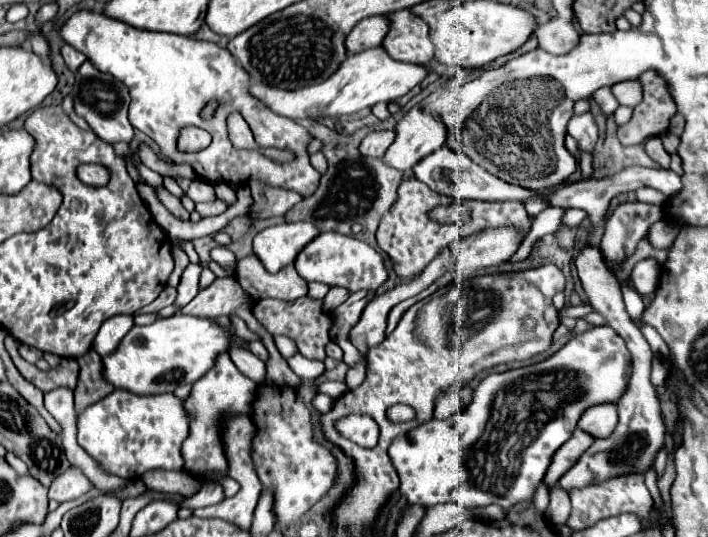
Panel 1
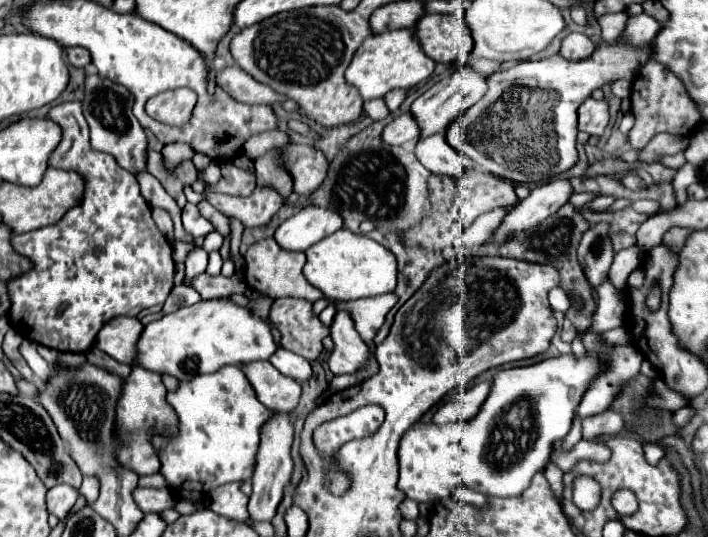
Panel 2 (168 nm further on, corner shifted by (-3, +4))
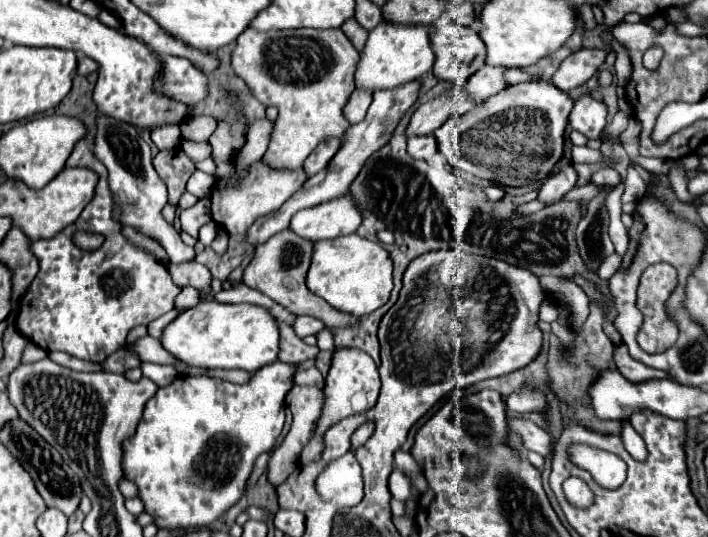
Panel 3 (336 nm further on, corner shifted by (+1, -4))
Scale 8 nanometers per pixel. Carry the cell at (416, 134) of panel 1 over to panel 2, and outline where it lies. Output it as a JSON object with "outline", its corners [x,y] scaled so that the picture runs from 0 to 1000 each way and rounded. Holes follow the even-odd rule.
{"outline":[[[664,121],[647,128],[644,136],[621,147],[619,155],[613,155],[599,177],[593,177],[585,192],[582,192],[582,214],[588,214],[593,240],[596,240],[596,255],[613,251],[613,248],[627,248],[630,236],[636,233],[638,222],[644,222],[644,214],[650,214],[653,207],[658,207],[661,199],[667,199],[672,188],[678,188],[684,181],[684,173],[689,169],[686,158],[686,140],[675,136],[672,128],[667,128]]]}

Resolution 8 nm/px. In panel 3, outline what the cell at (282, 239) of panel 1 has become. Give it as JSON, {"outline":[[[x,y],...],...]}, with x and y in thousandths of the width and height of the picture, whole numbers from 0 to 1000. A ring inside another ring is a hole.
{"outline":[[[483,363],[458,382],[421,393],[410,412],[410,426],[427,445],[441,445],[446,453],[455,445],[494,438],[506,426],[508,412],[511,408],[503,378],[492,363]]]}

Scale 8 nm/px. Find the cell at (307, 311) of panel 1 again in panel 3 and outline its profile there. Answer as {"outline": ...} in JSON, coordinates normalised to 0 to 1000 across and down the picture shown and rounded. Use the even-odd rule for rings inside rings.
{"outline":[[[395,601],[395,657],[393,669],[407,676],[407,680],[424,680],[435,669],[446,669],[449,661],[449,646],[444,642],[432,642],[412,613],[412,605],[407,601]]]}

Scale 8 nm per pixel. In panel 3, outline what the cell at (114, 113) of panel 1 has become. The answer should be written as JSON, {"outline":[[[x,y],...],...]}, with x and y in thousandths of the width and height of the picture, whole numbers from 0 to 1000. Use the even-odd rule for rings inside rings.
{"outline":[[[138,210],[130,285],[153,315],[153,341],[155,341],[155,352],[161,359],[164,389],[167,389],[167,382],[175,382],[175,389],[167,393],[167,408],[175,419],[195,423],[201,434],[223,445],[229,453],[229,460],[234,464],[234,471],[240,479],[240,490],[266,490],[266,486],[271,486],[274,482],[274,464],[260,456],[251,430],[229,408],[226,393],[237,378],[234,345],[229,341],[229,333],[218,318],[212,274],[203,266],[203,259],[195,251],[195,244],[178,225],[169,225],[169,222],[155,218],[150,210]]]}

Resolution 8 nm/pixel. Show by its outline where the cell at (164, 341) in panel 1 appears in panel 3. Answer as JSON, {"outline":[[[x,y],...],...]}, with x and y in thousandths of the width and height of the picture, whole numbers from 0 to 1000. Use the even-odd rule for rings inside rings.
{"outline":[[[285,561],[271,575],[257,579],[232,616],[229,646],[251,672],[280,687],[345,687],[364,691],[387,676],[393,661],[390,594],[364,568],[319,568],[308,561]]]}

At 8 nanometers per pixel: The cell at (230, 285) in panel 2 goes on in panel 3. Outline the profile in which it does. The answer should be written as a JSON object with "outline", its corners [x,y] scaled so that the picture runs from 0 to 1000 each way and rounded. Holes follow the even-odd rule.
{"outline":[[[277,486],[257,490],[257,493],[243,493],[240,490],[237,505],[240,505],[240,512],[243,512],[243,520],[251,534],[257,534],[257,538],[260,534],[274,534],[285,546],[288,557],[297,549],[297,542],[299,542],[299,508],[288,493],[282,493]]]}

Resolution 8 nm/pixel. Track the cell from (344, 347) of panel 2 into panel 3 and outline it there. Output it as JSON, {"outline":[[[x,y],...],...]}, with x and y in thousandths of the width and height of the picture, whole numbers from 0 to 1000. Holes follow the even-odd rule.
{"outline":[[[480,646],[472,654],[469,661],[469,680],[466,691],[460,698],[460,717],[458,717],[458,736],[460,736],[460,750],[455,762],[455,777],[449,784],[444,818],[429,832],[429,840],[424,844],[424,858],[444,858],[449,855],[452,840],[455,840],[455,810],[458,803],[477,788],[480,780],[492,777],[492,773],[503,773],[503,769],[514,769],[517,762],[523,762],[537,732],[537,702],[534,702],[534,687],[528,669],[506,650],[506,646]]]}

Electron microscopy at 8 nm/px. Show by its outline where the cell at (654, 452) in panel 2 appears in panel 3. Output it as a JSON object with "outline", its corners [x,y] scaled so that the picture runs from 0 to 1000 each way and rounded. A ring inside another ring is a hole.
{"outline":[[[881,784],[881,799],[879,799],[879,821],[881,821],[881,832],[901,855],[907,858],[910,851],[915,851],[915,836],[912,836],[912,825],[907,821],[907,814],[893,799],[893,791],[887,784]]]}

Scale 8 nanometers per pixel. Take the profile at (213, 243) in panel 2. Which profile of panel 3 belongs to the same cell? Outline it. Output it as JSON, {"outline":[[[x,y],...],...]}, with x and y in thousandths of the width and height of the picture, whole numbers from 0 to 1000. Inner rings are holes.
{"outline":[[[297,412],[297,415],[291,415],[288,423],[282,423],[282,430],[280,430],[280,449],[282,449],[288,460],[294,460],[302,445],[305,445],[305,415]]]}

